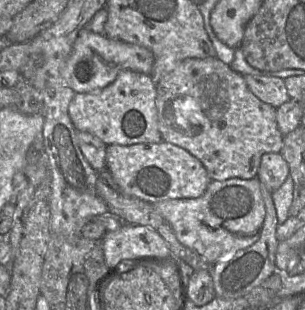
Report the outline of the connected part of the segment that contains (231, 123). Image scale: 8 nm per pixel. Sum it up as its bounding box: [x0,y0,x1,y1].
[156,57,284,181]

